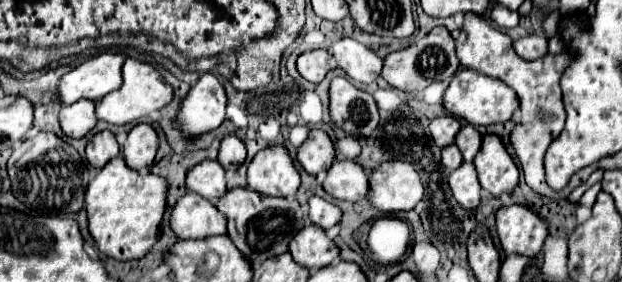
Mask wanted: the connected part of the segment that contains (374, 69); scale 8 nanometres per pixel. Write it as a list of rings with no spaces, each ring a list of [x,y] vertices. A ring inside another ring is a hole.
[[[341,39],[331,47],[333,57],[337,59],[339,67],[357,83],[371,83],[379,77],[383,59],[363,43],[355,39]]]

